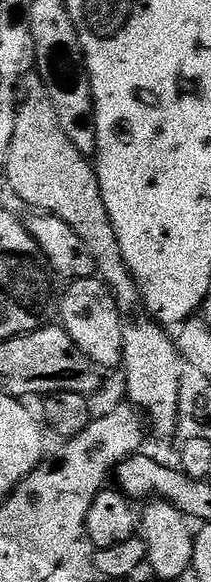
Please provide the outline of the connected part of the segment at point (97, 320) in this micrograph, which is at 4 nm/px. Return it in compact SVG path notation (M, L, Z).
M98 276L81 277L70 282L67 290L62 290L57 301L57 321L61 328L77 343L77 347L94 365L123 364L123 336L121 335L121 315L111 294L111 288Z

